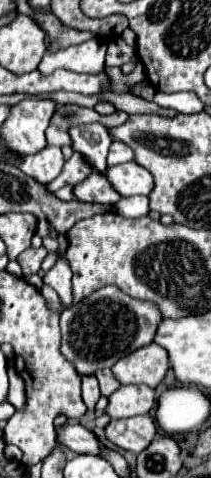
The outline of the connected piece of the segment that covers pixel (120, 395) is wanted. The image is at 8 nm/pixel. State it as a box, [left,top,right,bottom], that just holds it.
[107,385,155,419]

